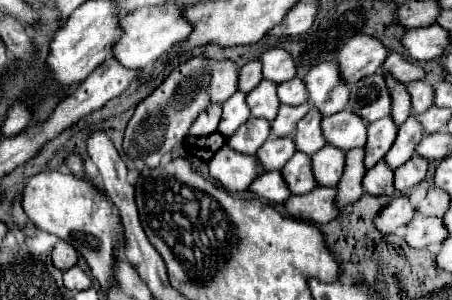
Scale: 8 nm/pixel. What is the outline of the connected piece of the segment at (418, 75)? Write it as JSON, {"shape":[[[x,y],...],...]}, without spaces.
{"shape":[[[390,52],[386,62],[382,64],[382,72],[388,70],[396,80],[408,84],[408,82],[414,82],[414,80],[422,80],[426,78],[426,72],[424,68],[420,68],[416,62],[404,58],[402,54],[398,52]]]}

